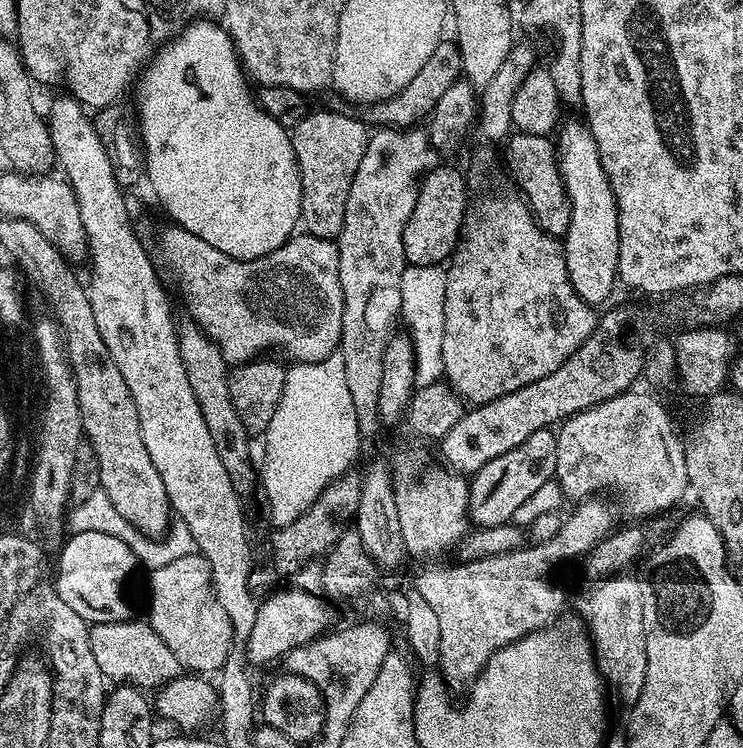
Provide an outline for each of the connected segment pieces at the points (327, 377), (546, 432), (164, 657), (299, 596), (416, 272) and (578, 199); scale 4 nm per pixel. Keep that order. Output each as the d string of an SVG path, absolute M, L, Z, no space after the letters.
M339 354L327 356L325 360L319 360L318 362L306 362L305 364L296 362L288 368L286 386L282 390L278 410L274 410L274 418L270 418L270 426L263 432L262 440L264 440L264 469L262 467L259 469L258 480L262 488L264 484L264 496L268 499L268 516L272 519L271 527L277 529L294 522L294 518L298 518L303 512L310 510L310 506L318 498L318 494L322 494L322 490L326 490L326 486L330 481L337 480L339 476L344 475L355 465L352 463L355 462L356 455L360 452L362 437L358 430L358 414L354 408L354 398L350 396L350 386L346 386L346 366Z
M552 428L534 430L522 446L490 458L471 477L468 485L468 514L473 525L481 528L507 524L512 519L514 510L526 502L541 486L556 475L556 432Z
M129 618L118 622L102 622L91 625L88 629L90 636L90 651L98 662L98 670L112 682L131 684L141 690L159 689L160 685L181 675L182 669L178 658L174 658L170 646L154 634L152 627L143 619Z
M295 586L284 588L281 592L272 592L265 600L256 605L254 626L250 629L250 638L246 645L249 665L264 664L267 660L279 661L288 655L290 650L310 643L317 636L329 631L328 608L315 592L304 592Z
M408 264L402 270L402 306L400 316L405 324L406 335L412 339L416 383L435 384L444 376L442 362L442 334L444 333L444 311L446 310L446 278L444 264L418 266Z
M565 119L558 128L558 159L560 173L569 190L588 188L585 192L571 193L572 217L562 237L566 270L572 275L572 285L579 296L589 302L604 300L612 292L612 283L618 280L618 236L614 201L608 189L602 158L594 138L583 119Z

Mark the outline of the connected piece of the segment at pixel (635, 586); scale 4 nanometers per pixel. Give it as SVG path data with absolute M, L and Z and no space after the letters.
M610 575L593 587L596 589L588 596L588 609L583 619L594 647L596 666L600 669L605 685L609 689L616 688L617 694L625 700L625 705L631 706L642 694L642 686L646 682L646 626L642 622L642 582L639 578L627 580L624 576Z

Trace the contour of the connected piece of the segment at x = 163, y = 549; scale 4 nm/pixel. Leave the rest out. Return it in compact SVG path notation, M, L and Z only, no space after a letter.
M101 487L96 488L88 498L77 501L71 507L66 522L68 527L70 526L69 531L71 533L104 533L122 539L130 546L131 552L135 554L137 561L143 567L145 565L145 569L148 570L164 566L177 558L188 557L197 553L194 536L190 533L190 528L181 520L175 519L169 525L169 529L163 538L146 536L138 531L132 523L127 522L122 514L119 514L110 501L109 495Z

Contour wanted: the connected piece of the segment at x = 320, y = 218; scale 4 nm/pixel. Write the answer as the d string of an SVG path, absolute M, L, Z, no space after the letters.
M312 110L291 128L290 135L302 182L300 218L303 231L309 236L336 240L342 234L342 222L346 218L350 182L354 182L354 174L358 174L362 154L366 154L369 129L363 120L348 112Z

